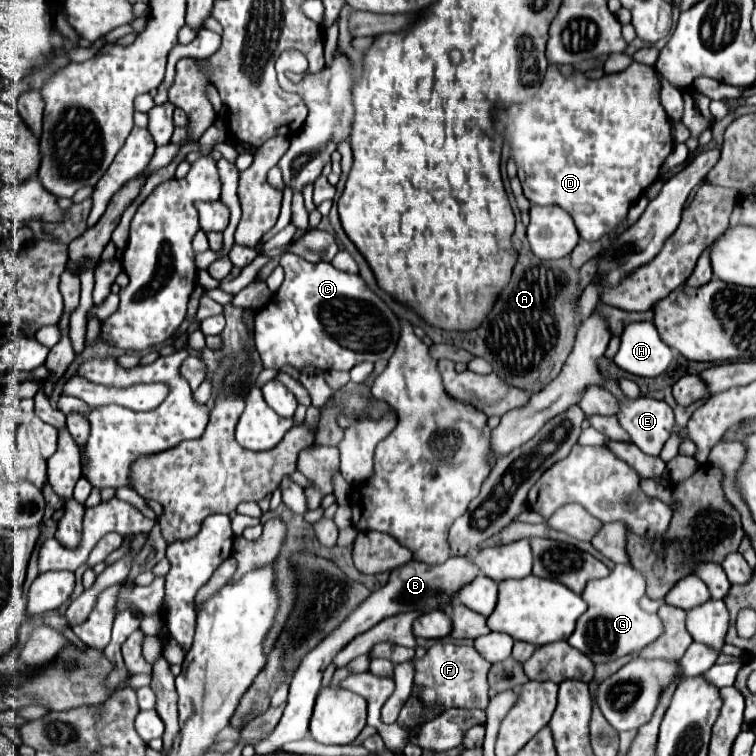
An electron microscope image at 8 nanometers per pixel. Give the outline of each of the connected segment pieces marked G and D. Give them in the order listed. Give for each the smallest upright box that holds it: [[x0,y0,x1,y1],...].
[[567,565,663,663],[493,63,673,241]]

